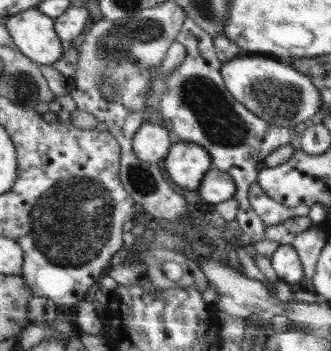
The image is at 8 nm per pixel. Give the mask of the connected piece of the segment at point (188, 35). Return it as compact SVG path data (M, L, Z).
M185 18L176 41L186 48L186 57L172 72L167 72L168 90L161 97L160 114L161 118L172 122L171 135L175 139L204 146L210 154L212 167L232 176L236 184L233 198L239 203L235 220L241 232L252 240L252 248L257 248L266 226L249 204L249 187L257 182L259 172L267 168L264 158L281 145L287 142L296 143L296 140L290 127L265 122L237 102L227 90L220 73L222 62L217 58L214 49L215 37Z

